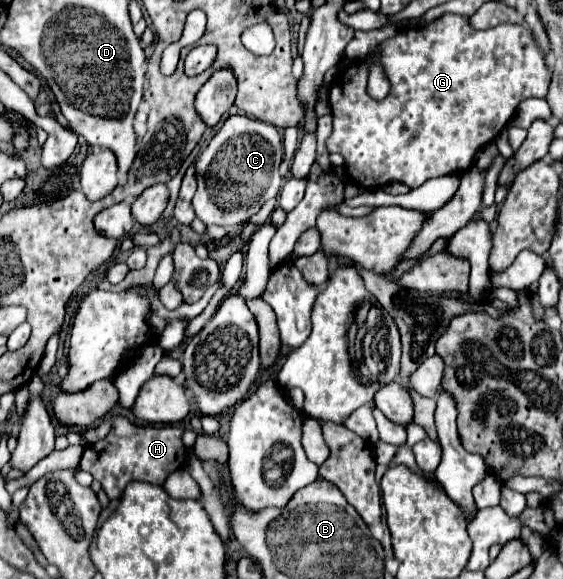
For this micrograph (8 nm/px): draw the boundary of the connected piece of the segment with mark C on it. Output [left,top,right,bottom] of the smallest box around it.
[192,114,284,228]

